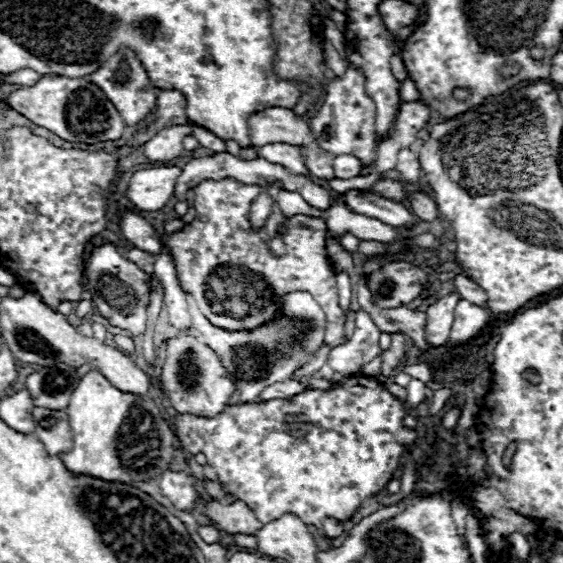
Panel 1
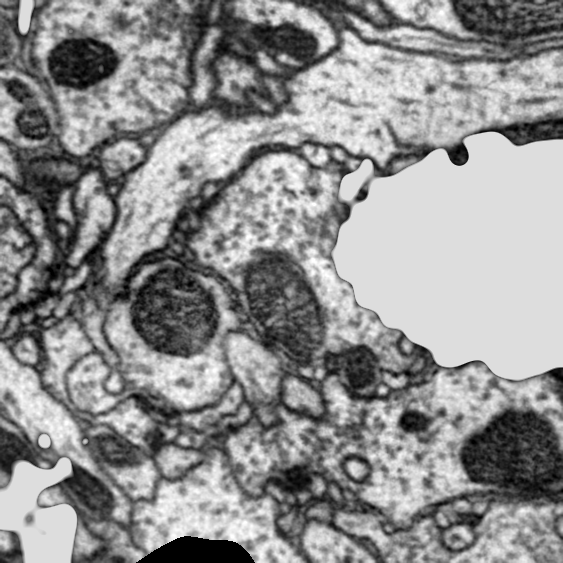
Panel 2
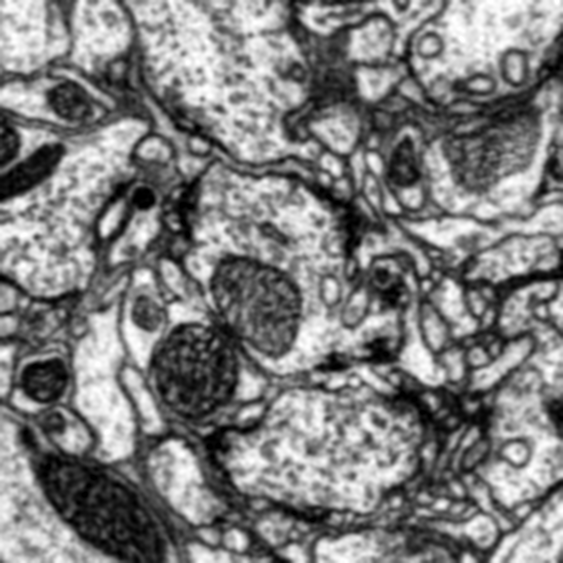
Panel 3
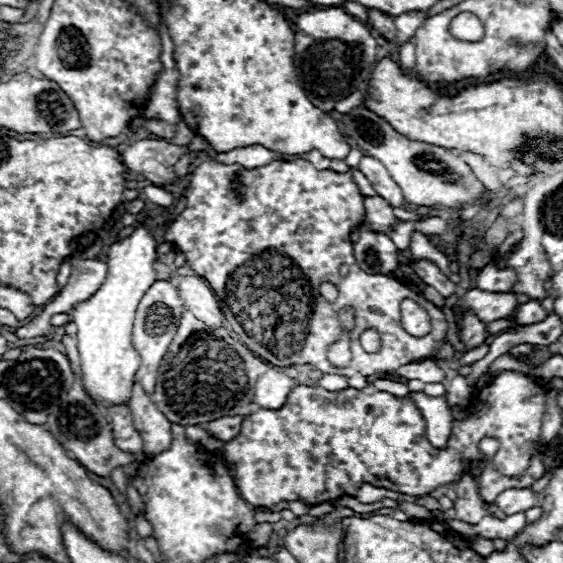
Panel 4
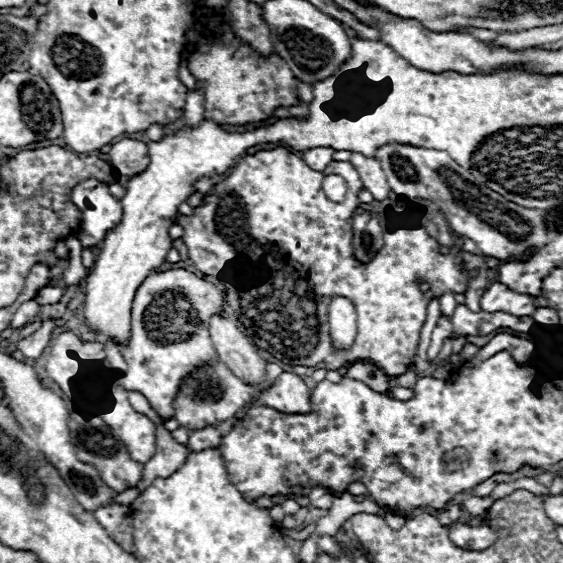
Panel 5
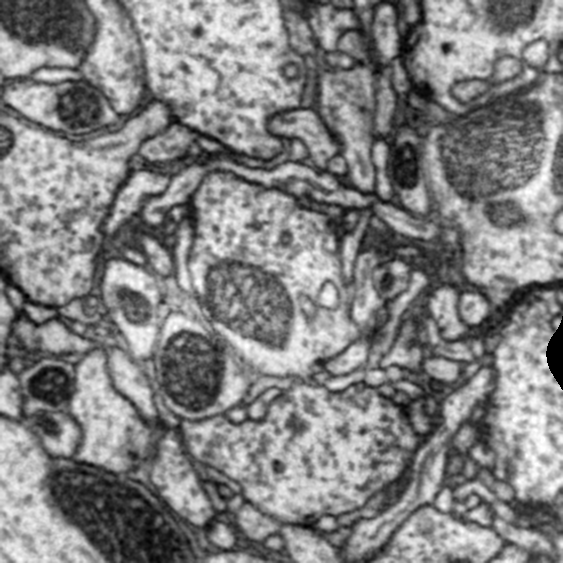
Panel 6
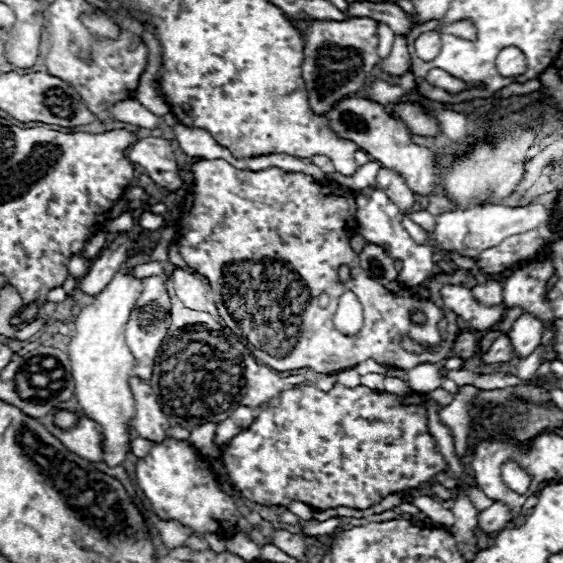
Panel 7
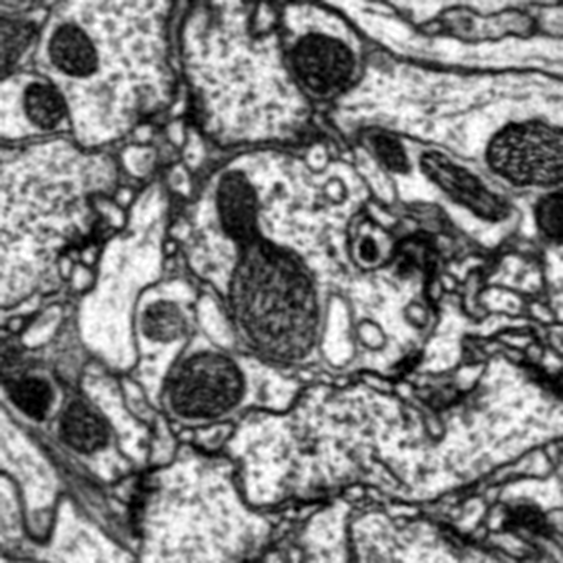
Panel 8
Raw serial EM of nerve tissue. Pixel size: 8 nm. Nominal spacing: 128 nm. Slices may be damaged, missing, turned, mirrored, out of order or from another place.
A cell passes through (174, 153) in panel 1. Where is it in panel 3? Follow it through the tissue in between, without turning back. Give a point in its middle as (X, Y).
(157, 150)

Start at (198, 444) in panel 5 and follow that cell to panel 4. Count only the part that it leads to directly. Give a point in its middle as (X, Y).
(226, 429)

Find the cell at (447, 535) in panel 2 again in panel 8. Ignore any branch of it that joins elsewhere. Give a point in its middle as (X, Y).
(513, 545)

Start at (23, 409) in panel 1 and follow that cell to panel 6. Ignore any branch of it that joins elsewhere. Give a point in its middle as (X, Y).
(6, 397)

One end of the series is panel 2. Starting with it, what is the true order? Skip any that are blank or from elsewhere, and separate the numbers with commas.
2, 5, 8, 4, 7, 3, 6, 1

